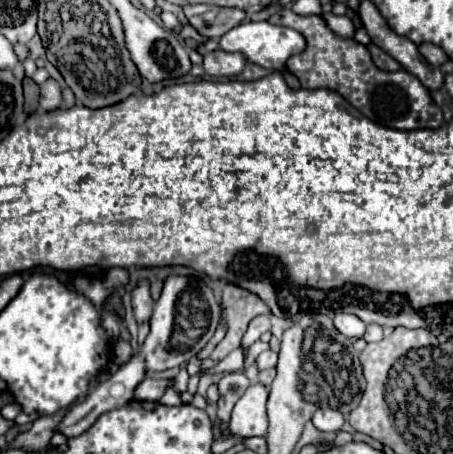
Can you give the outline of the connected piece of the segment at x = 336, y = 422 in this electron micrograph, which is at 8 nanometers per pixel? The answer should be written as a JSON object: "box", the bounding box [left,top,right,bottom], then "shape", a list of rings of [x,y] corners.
{"box":[313,409,343,431],"shape":[[[319,409],[313,415],[313,425],[319,431],[339,431],[343,427],[343,415],[335,409]]]}

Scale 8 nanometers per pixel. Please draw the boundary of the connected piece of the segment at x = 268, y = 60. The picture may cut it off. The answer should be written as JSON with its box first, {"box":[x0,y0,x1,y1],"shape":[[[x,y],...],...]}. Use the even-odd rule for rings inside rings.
{"box":[219,21,307,71],"shape":[[[247,21],[241,23],[237,27],[233,27],[231,31],[227,31],[221,41],[219,41],[223,51],[239,51],[243,53],[251,63],[257,63],[265,69],[275,69],[281,71],[285,69],[285,63],[291,55],[297,55],[299,51],[305,51],[307,41],[303,39],[303,35],[299,35],[299,31],[289,29],[289,27],[279,27],[279,25],[271,25],[269,21]]]}

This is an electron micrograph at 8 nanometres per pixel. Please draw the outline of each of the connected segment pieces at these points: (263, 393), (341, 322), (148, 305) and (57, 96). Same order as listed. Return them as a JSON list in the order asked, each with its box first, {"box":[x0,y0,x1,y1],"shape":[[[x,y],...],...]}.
[{"box":[229,383,267,437],"shape":[[[251,383],[243,397],[235,403],[231,413],[229,431],[235,437],[263,437],[267,431],[267,387],[261,383]]]},{"box":[333,313,365,339],"shape":[[[339,313],[339,315],[335,315],[333,325],[335,325],[335,329],[337,329],[339,333],[347,335],[349,339],[359,339],[359,337],[363,337],[363,333],[365,333],[365,323],[363,323],[359,317],[355,317],[355,315]]]},{"box":[131,281,153,325],"shape":[[[143,281],[143,283],[131,293],[131,297],[133,297],[135,321],[137,321],[139,325],[149,323],[151,311],[153,311],[153,299],[151,299],[151,295],[149,295],[149,283]]]},{"box":[39,79,61,109],"shape":[[[47,79],[47,83],[43,83],[41,87],[41,99],[39,99],[39,105],[41,109],[57,109],[61,105],[61,87],[55,79]]]}]

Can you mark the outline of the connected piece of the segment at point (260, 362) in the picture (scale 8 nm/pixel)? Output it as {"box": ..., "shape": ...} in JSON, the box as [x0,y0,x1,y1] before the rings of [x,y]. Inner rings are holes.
{"box":[257,349,277,371],"shape":[[[271,349],[263,351],[263,353],[257,357],[257,367],[259,367],[259,371],[271,369],[271,367],[275,367],[275,363],[277,363],[277,353],[273,353]]]}

